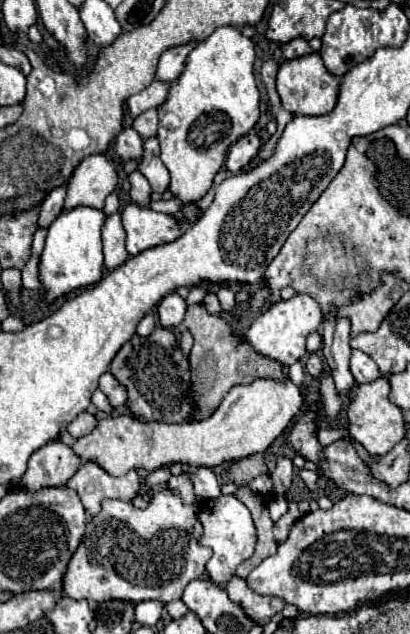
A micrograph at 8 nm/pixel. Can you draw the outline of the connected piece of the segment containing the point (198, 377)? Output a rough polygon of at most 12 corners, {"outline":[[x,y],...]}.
{"outline":[[188,307],[180,331],[190,351],[194,415],[216,411],[232,385],[282,377],[258,355],[212,315]]}

